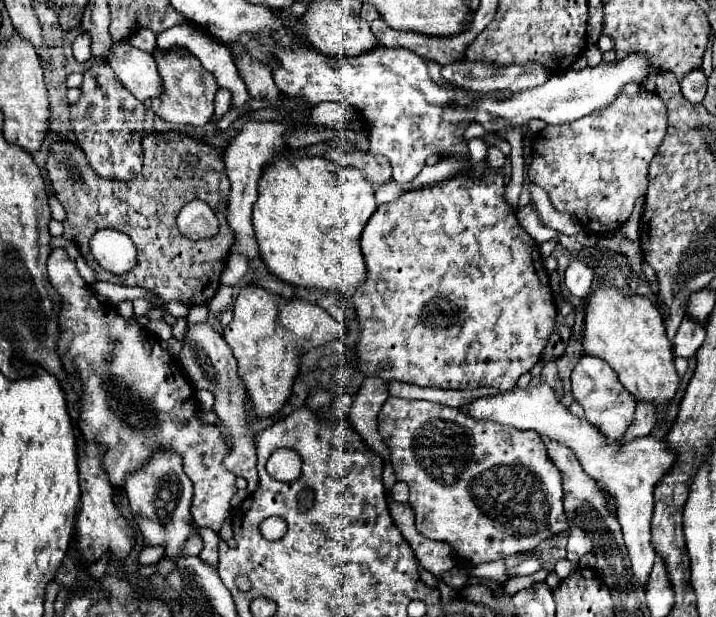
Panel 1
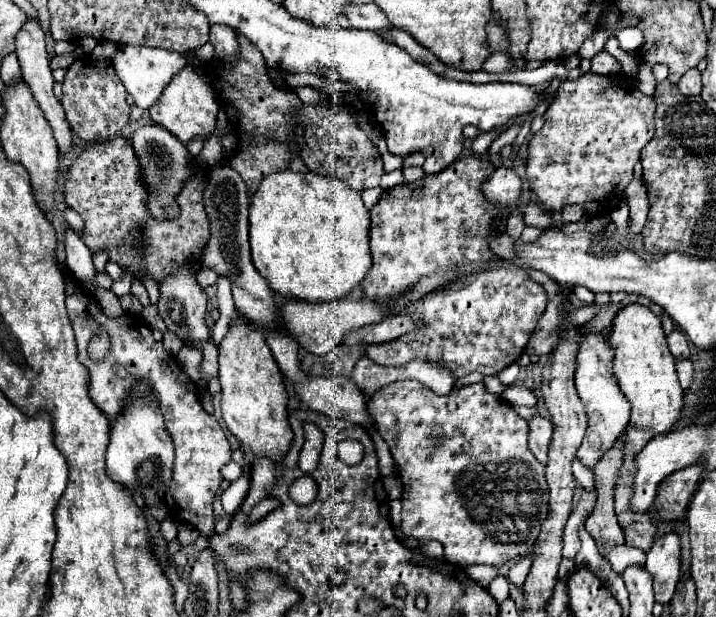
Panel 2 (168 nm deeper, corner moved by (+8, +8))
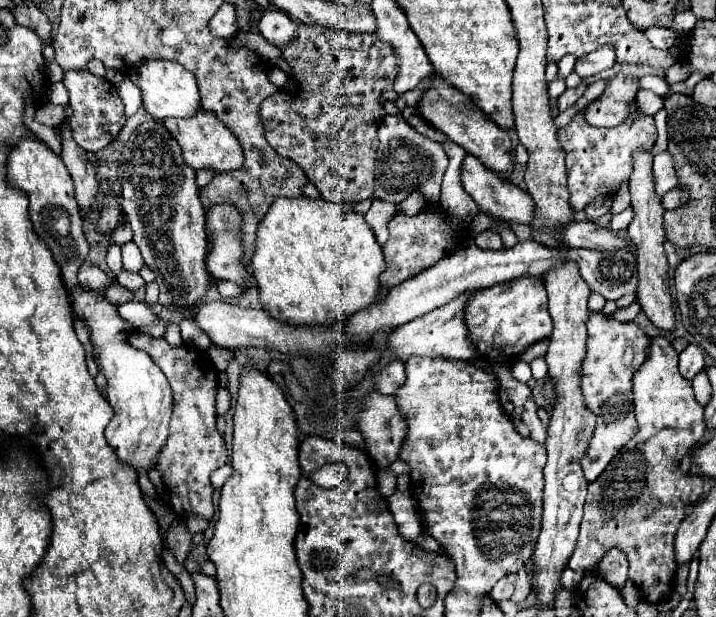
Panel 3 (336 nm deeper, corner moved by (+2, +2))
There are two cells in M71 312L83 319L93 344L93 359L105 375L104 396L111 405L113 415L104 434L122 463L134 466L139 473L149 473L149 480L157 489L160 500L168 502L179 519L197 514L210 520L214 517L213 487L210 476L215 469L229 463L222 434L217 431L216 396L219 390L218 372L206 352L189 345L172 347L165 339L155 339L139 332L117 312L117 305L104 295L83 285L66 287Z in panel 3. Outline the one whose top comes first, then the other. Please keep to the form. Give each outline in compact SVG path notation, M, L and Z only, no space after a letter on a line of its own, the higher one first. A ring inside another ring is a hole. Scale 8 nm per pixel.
M80 284L66 287L66 292L72 314L83 319L89 331L93 359L107 382L103 394L113 415L104 431L105 438L122 463L134 466L139 473L150 473L169 435L173 407L169 380L146 351L129 344L129 336L137 329L122 319L115 303Z
M138 330L129 336L129 344L146 351L170 383L173 407L167 442L157 454L149 480L157 489L160 500L168 502L179 519L197 514L210 520L214 517L213 487L210 476L215 469L229 463L222 434L217 431L216 396L219 390L218 372L206 352L189 345L172 347L165 339L155 339Z

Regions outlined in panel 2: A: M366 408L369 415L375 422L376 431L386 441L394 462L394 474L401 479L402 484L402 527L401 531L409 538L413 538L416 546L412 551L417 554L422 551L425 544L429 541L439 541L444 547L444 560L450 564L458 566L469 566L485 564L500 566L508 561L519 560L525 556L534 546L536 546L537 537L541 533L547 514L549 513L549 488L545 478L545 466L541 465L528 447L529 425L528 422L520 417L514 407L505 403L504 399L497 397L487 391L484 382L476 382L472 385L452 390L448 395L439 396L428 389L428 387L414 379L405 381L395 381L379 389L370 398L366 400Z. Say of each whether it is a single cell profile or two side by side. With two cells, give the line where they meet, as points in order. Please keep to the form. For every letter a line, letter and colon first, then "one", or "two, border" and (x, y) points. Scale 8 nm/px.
A: one

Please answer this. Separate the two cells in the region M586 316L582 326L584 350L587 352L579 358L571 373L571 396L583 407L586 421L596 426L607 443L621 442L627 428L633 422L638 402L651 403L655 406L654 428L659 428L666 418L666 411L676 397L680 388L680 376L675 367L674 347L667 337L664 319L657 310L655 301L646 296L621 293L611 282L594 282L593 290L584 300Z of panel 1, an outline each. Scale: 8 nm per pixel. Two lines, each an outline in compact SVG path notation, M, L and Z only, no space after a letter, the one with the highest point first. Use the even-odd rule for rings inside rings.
M596 280L592 292L584 300L584 306L584 350L608 363L617 373L623 388L635 400L655 406L654 428L659 428L680 388L680 376L675 367L672 340L667 337L664 319L655 301L635 293L621 293L611 282L599 283Z
M589 354L583 355L579 358L572 372L570 376L571 396L583 407L586 421L596 426L600 433L604 434L607 443L621 442L627 428L633 422L635 406L637 406L638 401L623 388L617 373L599 357L593 357Z

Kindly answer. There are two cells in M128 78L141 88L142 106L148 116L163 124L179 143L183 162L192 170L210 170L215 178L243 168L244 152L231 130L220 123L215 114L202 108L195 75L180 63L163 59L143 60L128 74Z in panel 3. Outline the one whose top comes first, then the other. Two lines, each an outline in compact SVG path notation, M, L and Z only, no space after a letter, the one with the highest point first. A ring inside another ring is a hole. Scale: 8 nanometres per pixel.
M163 59L143 60L128 74L128 78L141 88L142 106L148 116L158 121L168 118L191 118L202 109L197 79L180 63Z
M203 108L191 118L168 118L163 124L179 143L182 150L183 162L192 170L210 170L215 178L222 174L231 174L233 171L243 168L244 152L239 140L231 133L231 130L220 123L215 114L205 111Z

